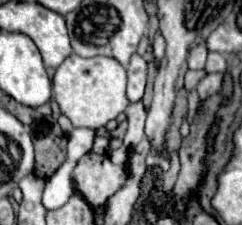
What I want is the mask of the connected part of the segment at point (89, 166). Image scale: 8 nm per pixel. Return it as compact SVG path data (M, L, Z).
M88 152L74 166L72 180L90 204L104 204L108 196L114 196L124 186L128 172L124 166L112 164L108 154Z

